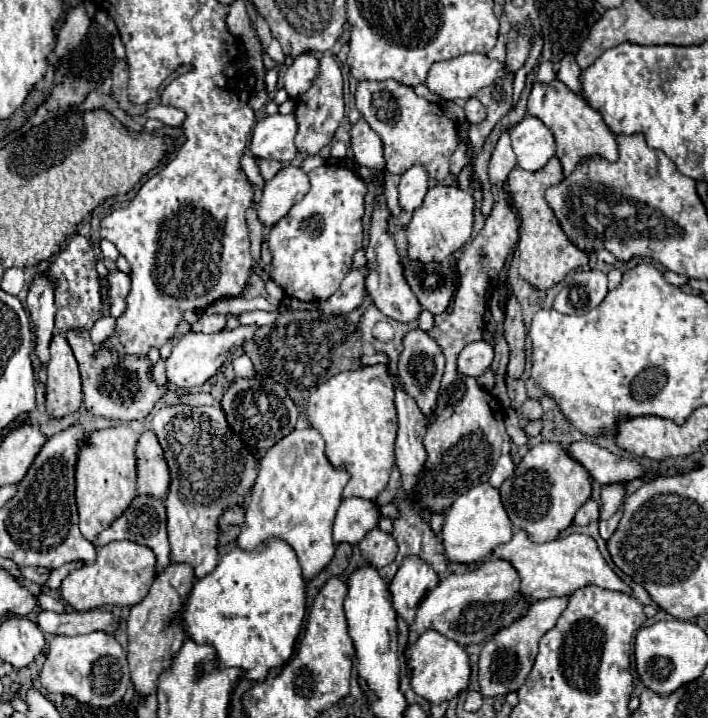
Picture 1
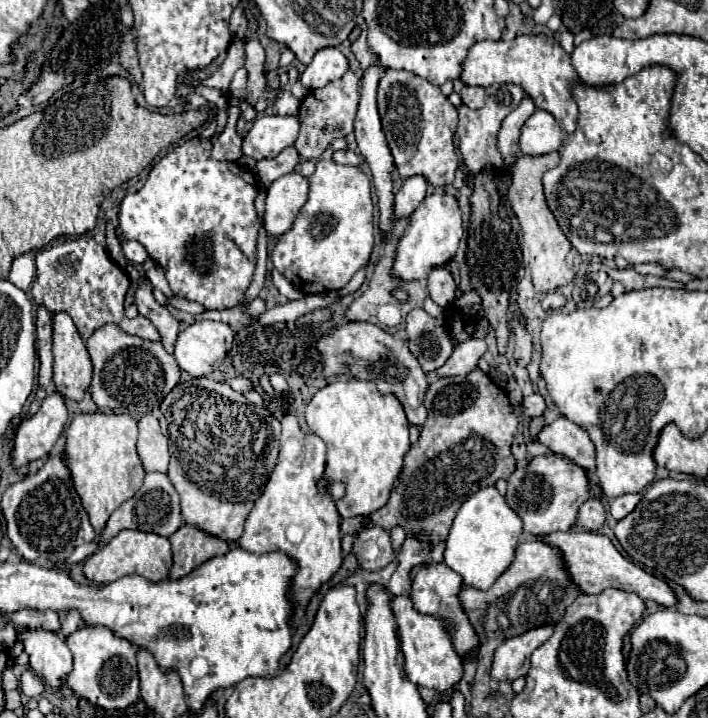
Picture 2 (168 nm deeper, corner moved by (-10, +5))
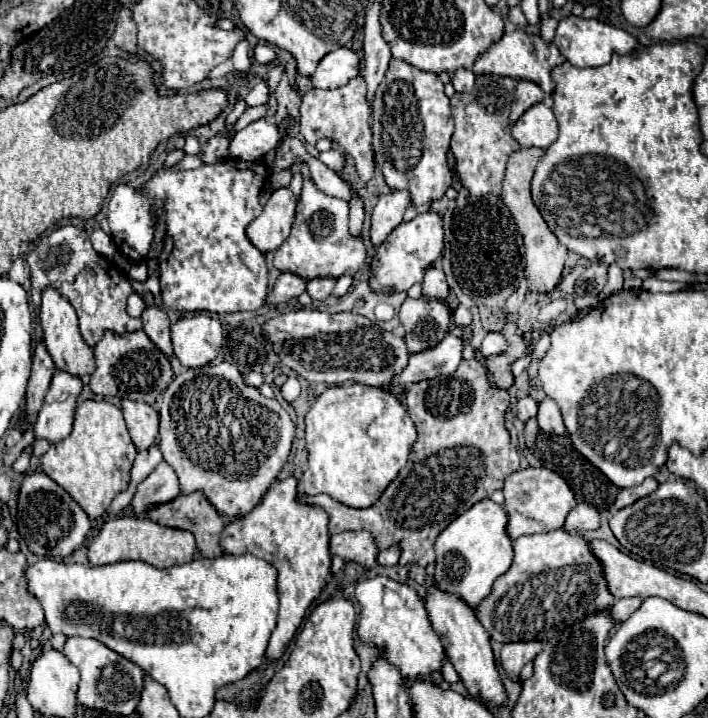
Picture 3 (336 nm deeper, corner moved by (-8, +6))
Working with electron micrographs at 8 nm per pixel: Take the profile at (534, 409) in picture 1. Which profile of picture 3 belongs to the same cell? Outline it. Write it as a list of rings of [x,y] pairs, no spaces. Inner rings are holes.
[[[523,396],[523,398],[517,400],[517,404],[515,404],[515,418],[519,418],[521,422],[527,422],[535,414],[537,414],[537,402],[531,396]]]

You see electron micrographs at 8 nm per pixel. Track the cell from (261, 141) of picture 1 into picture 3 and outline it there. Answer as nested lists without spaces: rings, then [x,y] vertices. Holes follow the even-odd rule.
[[[265,118],[251,122],[247,128],[239,130],[231,144],[229,156],[237,160],[261,160],[271,148],[277,146],[279,140],[279,126],[267,122]]]

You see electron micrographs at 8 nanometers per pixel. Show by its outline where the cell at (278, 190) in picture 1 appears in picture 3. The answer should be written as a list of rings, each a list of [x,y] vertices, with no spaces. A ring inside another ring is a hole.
[[[279,188],[273,192],[263,212],[247,226],[247,238],[259,252],[277,250],[289,236],[297,198],[289,188]]]

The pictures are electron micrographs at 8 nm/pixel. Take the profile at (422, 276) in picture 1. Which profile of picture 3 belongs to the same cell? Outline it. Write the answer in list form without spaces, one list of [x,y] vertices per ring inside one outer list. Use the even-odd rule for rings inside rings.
[[[437,266],[427,268],[425,280],[423,280],[423,296],[431,300],[445,300],[447,294],[449,294],[449,286],[445,282],[443,270]]]

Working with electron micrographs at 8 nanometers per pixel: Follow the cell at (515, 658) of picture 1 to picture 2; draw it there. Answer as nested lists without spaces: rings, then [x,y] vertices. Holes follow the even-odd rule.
[[[541,625],[539,629],[529,629],[519,637],[507,639],[503,645],[495,649],[491,679],[495,681],[515,681],[517,677],[525,677],[529,671],[531,653],[543,645],[553,635],[553,625]]]

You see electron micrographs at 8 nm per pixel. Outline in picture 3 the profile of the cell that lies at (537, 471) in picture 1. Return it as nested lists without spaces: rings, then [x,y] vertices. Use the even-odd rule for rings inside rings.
[[[525,468],[505,478],[505,512],[509,516],[507,534],[511,540],[517,540],[527,534],[553,532],[563,528],[567,514],[577,504],[567,482],[549,468]]]

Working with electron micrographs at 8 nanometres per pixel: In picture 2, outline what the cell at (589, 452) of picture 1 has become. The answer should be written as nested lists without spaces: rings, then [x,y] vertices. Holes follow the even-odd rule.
[[[561,417],[551,425],[547,425],[537,435],[537,439],[545,443],[553,453],[561,453],[569,457],[571,461],[581,465],[585,471],[591,471],[591,473],[595,471],[595,465],[597,465],[595,443],[591,441],[591,437],[587,437],[585,429],[581,429],[567,417]]]

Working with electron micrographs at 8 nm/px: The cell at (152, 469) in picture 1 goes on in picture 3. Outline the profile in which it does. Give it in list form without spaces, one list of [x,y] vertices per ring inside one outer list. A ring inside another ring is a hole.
[[[121,400],[121,410],[137,450],[147,450],[159,436],[159,416],[151,404]]]

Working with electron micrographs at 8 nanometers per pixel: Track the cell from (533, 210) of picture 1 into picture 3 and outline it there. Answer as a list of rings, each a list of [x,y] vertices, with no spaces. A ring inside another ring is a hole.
[[[519,148],[517,152],[513,152],[507,160],[507,168],[505,168],[505,178],[503,178],[503,186],[501,186],[501,198],[505,202],[505,206],[509,208],[509,212],[513,214],[513,220],[519,228],[519,232],[523,234],[523,246],[525,246],[525,278],[529,284],[529,290],[533,292],[549,292],[555,288],[555,284],[561,278],[563,272],[563,264],[569,256],[567,248],[563,244],[559,244],[559,240],[555,238],[555,234],[547,228],[545,220],[541,218],[539,210],[535,208],[533,200],[531,200],[531,178],[535,172],[537,162],[541,160],[543,150],[541,148]]]

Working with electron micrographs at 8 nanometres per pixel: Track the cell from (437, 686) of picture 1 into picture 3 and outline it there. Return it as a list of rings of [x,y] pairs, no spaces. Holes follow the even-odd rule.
[[[379,574],[375,578],[357,582],[357,602],[361,606],[357,624],[361,642],[381,650],[381,656],[389,660],[403,676],[427,676],[441,668],[445,652],[439,636],[433,632],[431,622],[427,620],[425,602],[417,590]]]

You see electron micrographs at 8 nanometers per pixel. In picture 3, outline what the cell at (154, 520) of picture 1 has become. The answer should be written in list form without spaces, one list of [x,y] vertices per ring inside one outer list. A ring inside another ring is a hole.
[[[161,462],[137,488],[133,500],[131,500],[131,510],[135,516],[145,516],[145,512],[155,506],[169,502],[181,494],[177,474],[173,468],[165,462]]]

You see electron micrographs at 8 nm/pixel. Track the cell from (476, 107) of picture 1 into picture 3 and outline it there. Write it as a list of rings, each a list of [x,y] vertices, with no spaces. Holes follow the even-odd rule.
[[[459,68],[457,72],[453,72],[451,76],[451,84],[455,88],[455,92],[469,92],[473,88],[473,72],[467,68]]]

